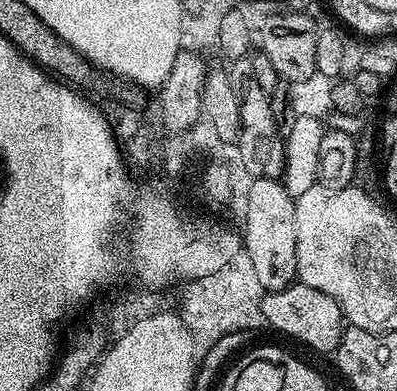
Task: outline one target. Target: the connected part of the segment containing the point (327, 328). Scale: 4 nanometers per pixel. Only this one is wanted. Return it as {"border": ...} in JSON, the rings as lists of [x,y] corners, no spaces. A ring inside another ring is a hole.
{"border":[[[301,283],[267,292],[262,298],[262,320],[276,332],[294,341],[303,341],[308,348],[327,355],[337,350],[344,328],[344,318],[336,299]]]}

